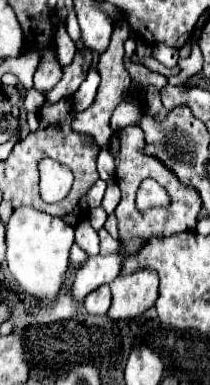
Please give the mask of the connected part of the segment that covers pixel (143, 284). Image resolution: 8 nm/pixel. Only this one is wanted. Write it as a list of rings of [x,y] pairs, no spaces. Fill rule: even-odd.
[[[139,269],[133,275],[117,277],[111,283],[113,303],[109,309],[111,319],[133,319],[143,315],[157,301],[159,279],[153,269]]]

